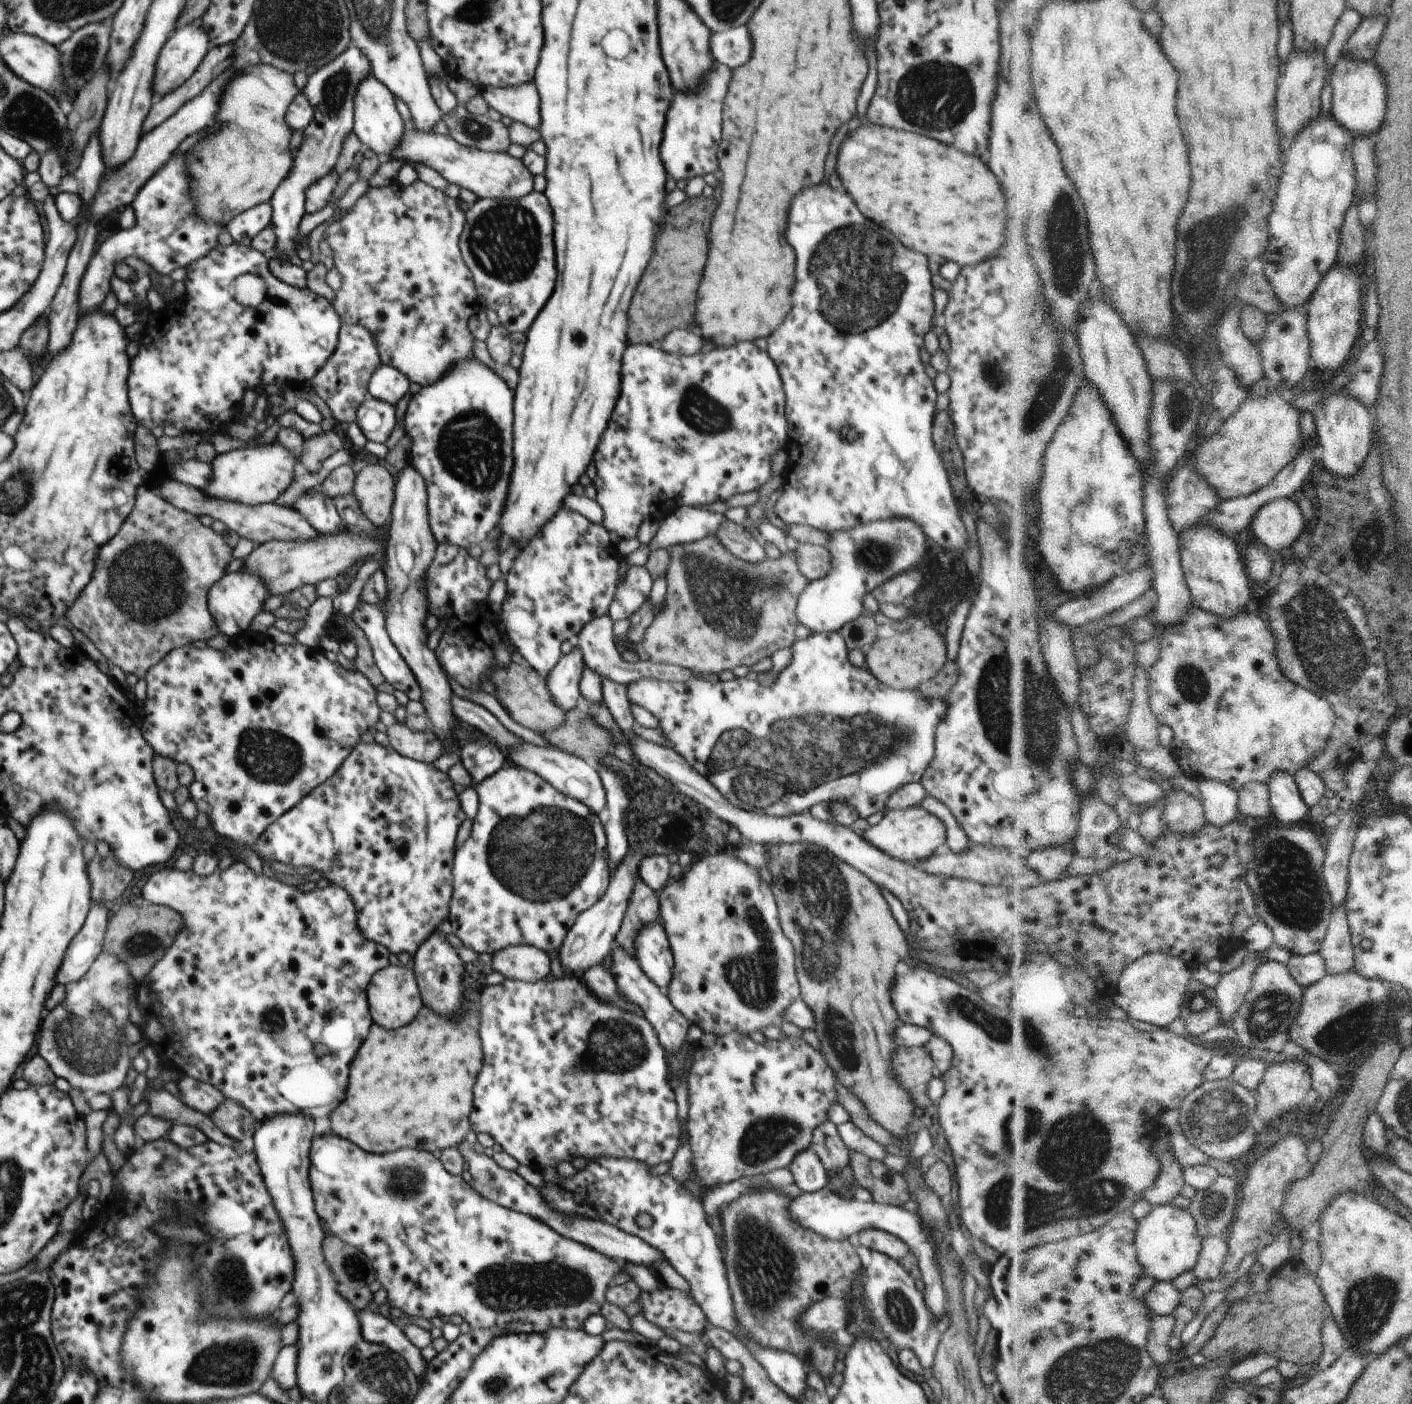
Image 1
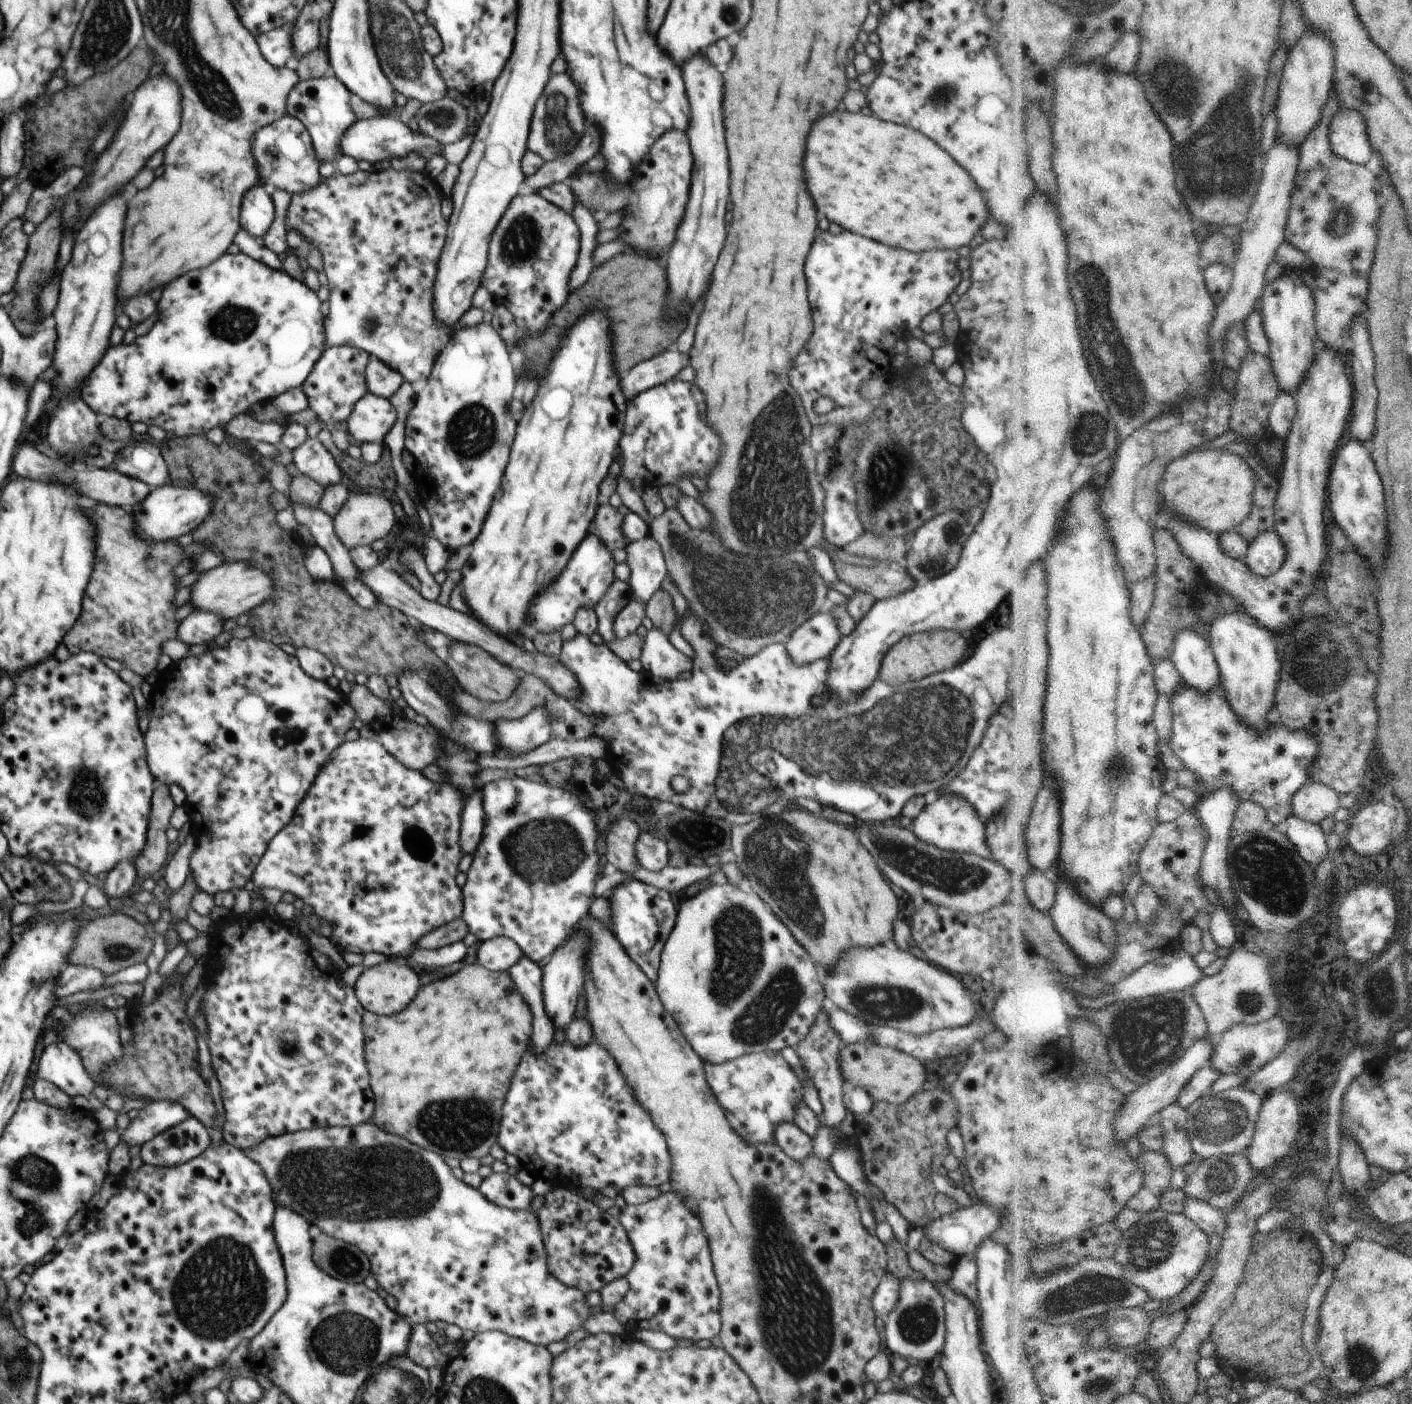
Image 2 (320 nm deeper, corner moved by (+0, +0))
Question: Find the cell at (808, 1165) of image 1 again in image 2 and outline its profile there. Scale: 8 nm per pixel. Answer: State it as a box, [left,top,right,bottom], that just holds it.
[774,1121,813,1161]

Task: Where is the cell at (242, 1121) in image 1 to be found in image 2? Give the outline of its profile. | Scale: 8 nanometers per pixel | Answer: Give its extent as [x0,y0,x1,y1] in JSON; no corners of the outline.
[101,974,216,1128]

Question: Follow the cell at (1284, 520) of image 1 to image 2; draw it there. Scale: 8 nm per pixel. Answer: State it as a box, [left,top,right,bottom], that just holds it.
[1247,530,1288,579]

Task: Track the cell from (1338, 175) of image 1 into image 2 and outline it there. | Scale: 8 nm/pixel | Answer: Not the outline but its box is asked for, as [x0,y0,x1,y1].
[1262,268,1327,396]

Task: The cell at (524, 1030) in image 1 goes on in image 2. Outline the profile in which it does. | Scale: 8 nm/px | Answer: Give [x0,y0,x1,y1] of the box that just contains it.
[497,1040,670,1198]

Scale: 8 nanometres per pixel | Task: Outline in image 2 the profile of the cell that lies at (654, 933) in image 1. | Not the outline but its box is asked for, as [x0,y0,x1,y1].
[609,879,677,983]

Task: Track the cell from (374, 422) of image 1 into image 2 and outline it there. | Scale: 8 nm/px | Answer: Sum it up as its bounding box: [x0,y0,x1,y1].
[345,392,396,443]

